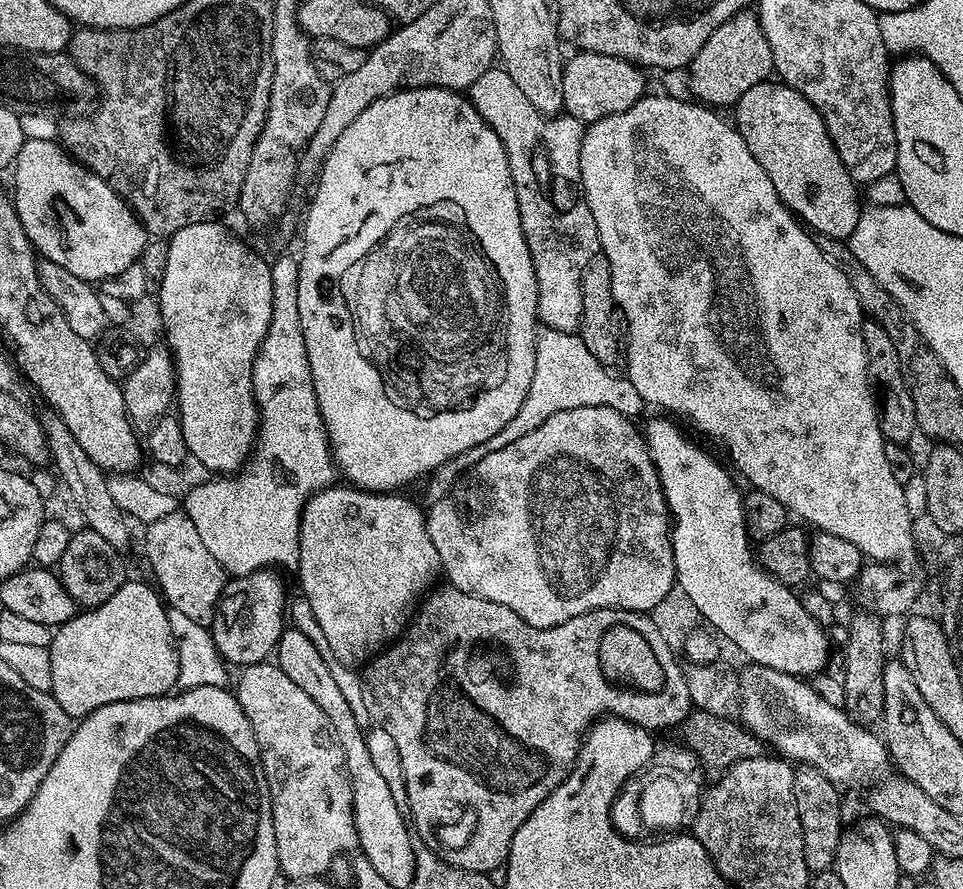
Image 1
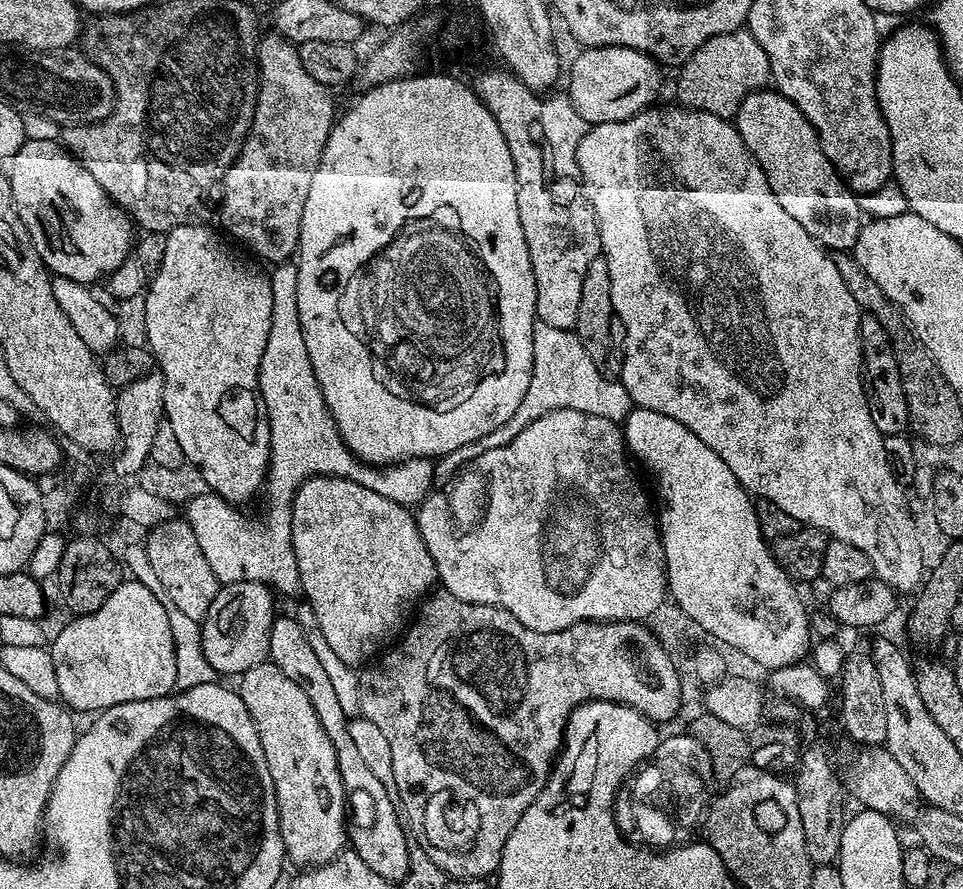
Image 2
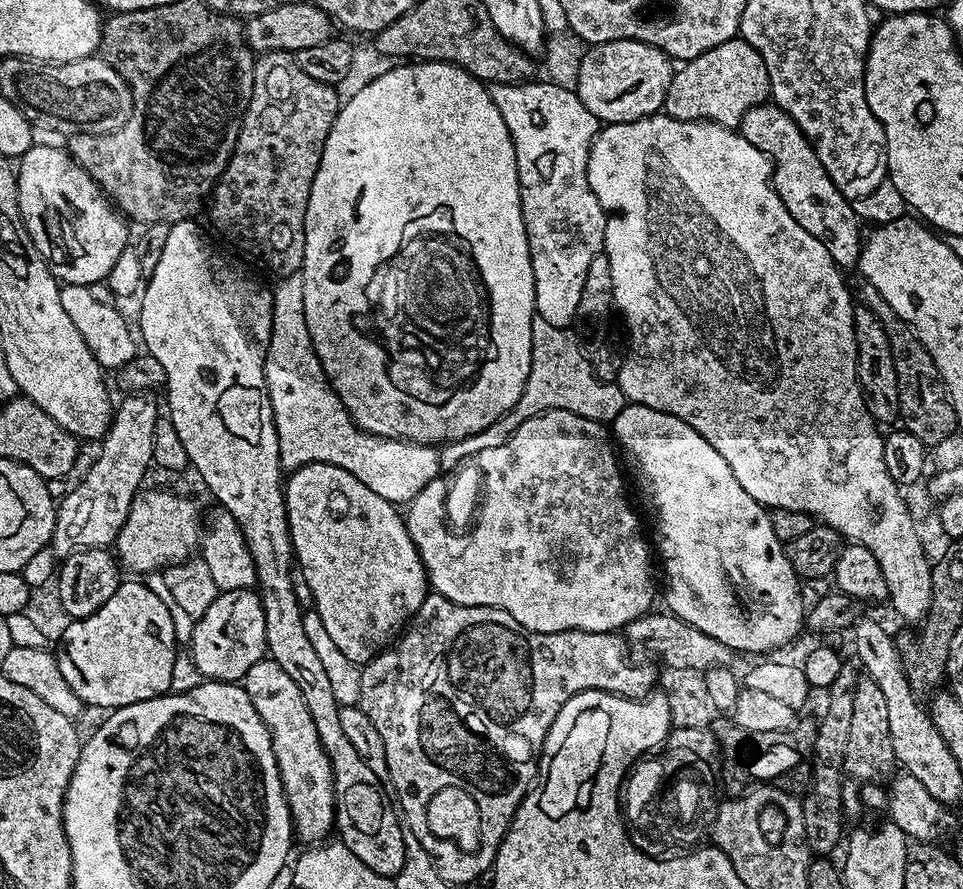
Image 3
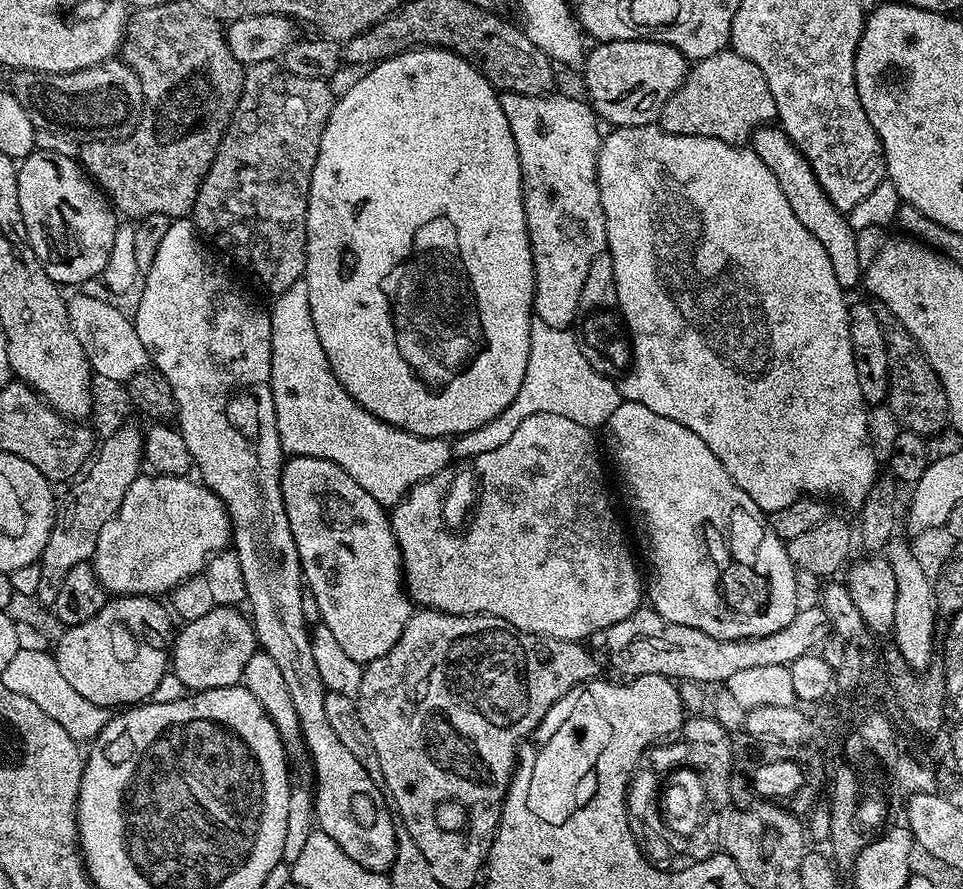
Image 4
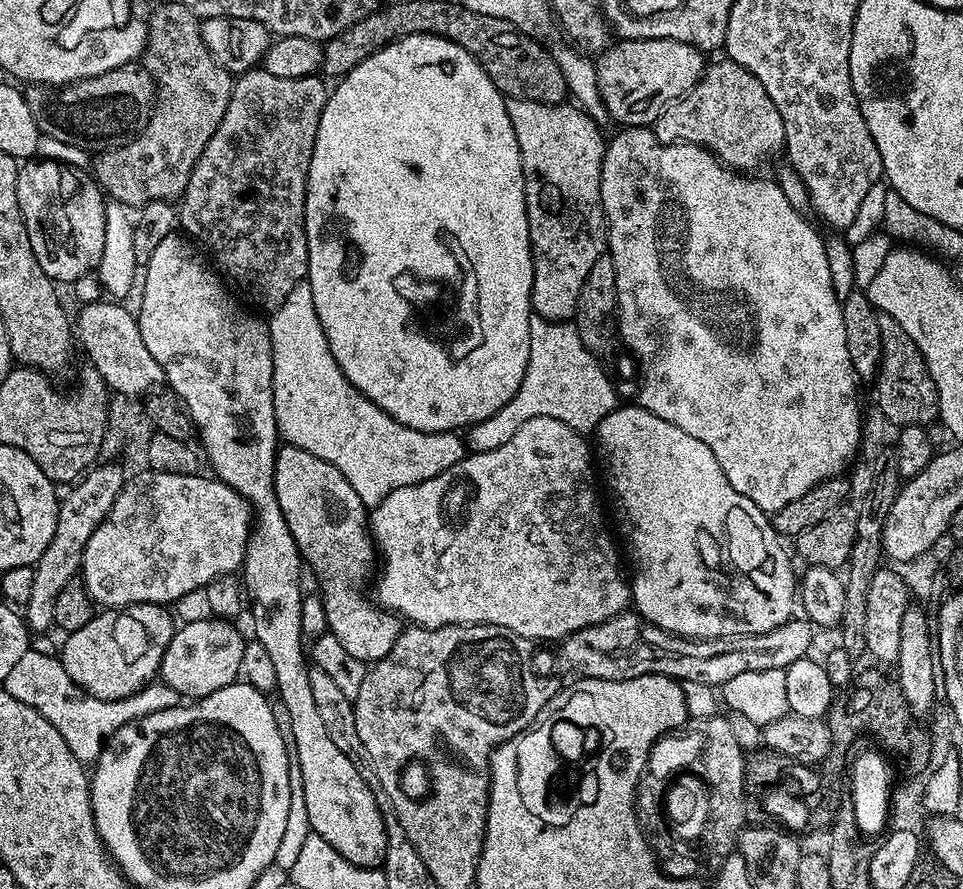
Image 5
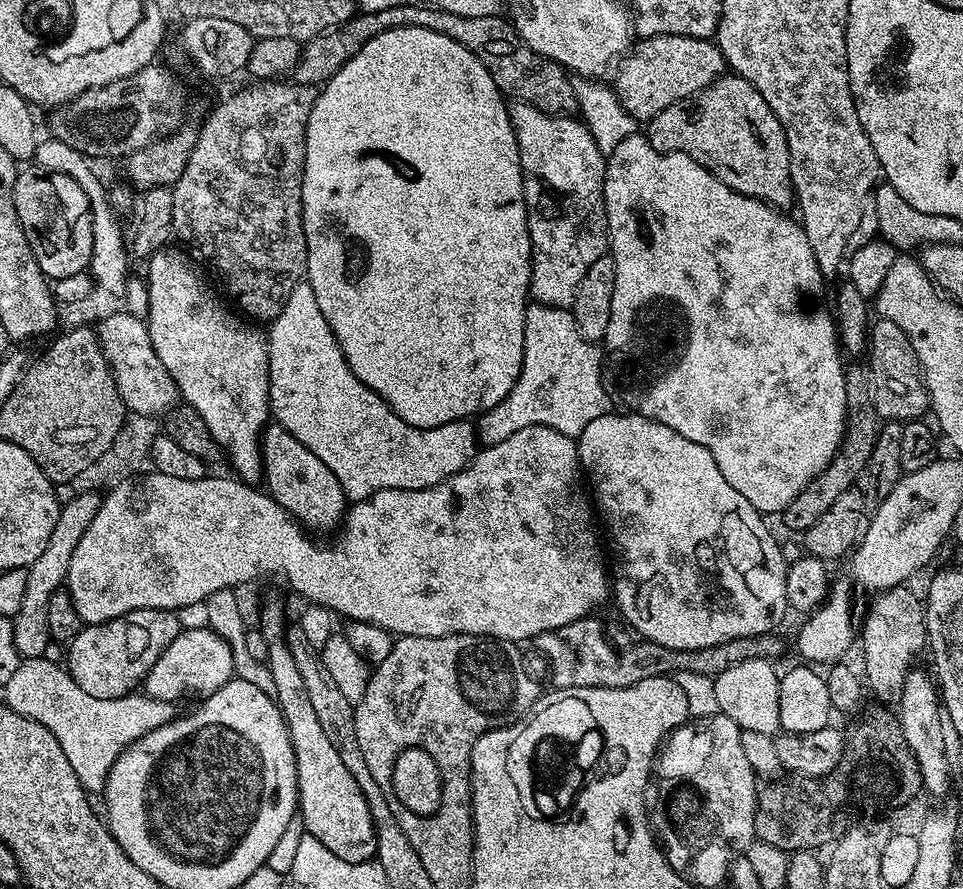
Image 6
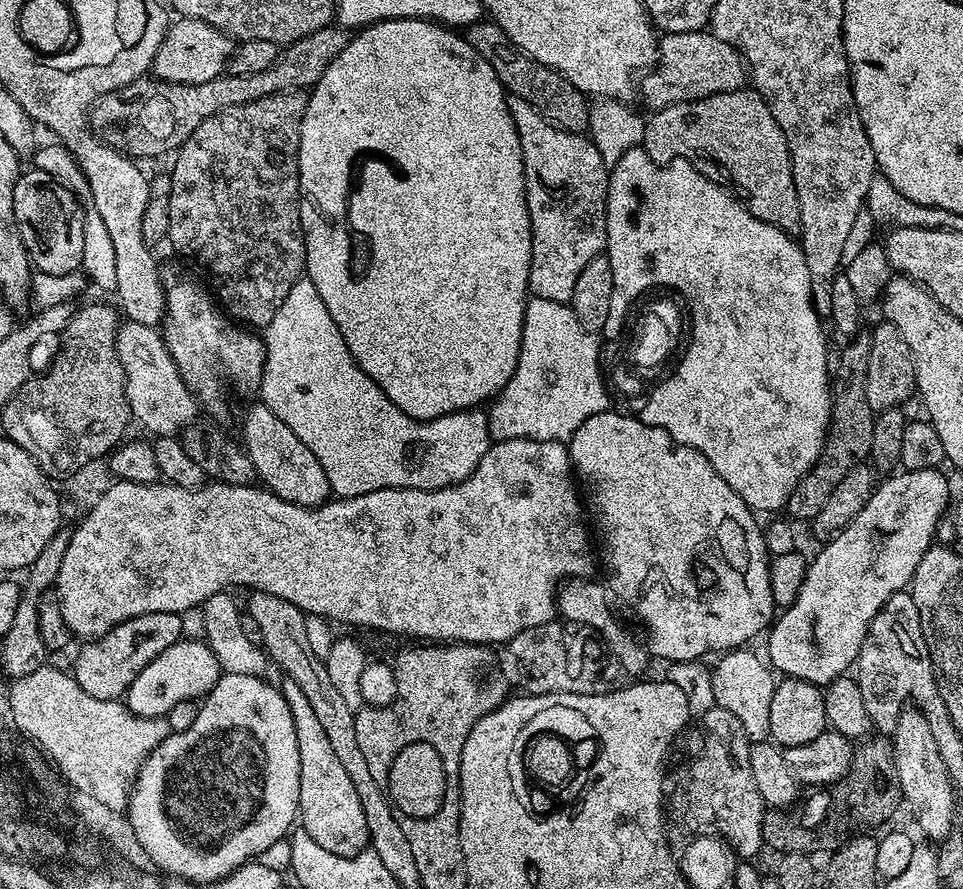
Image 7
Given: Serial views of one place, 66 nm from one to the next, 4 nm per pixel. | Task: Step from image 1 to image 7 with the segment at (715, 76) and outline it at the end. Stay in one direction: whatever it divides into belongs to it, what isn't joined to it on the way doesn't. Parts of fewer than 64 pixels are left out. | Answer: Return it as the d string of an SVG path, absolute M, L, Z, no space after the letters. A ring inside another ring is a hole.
M751 87L730 90L722 94L710 94L706 98L687 100L671 104L653 111L644 122L644 152L655 164L669 164L672 160L688 160L706 178L715 184L721 184L733 193L741 204L745 204L754 214L754 218L762 218L762 222L770 222L789 234L800 227L800 211L798 210L798 194L794 190L794 174L792 159L786 142L786 134L782 134L782 126L774 122L774 114L770 114L770 106Z

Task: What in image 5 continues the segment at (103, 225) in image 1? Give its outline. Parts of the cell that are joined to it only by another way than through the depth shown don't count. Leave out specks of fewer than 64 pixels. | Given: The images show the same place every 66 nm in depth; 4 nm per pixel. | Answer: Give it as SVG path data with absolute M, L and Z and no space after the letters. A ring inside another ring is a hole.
M33 158L19 165L16 173L18 206L34 250L34 258L53 282L80 280L84 275L95 273L102 258L102 246L106 246L106 203L105 193L95 179L83 180L81 173L57 160Z

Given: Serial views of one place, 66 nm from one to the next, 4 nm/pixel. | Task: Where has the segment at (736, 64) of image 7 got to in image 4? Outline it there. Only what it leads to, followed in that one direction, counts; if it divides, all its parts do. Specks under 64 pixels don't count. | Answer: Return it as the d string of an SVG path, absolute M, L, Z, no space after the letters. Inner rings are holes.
M605 40L595 45L596 49L589 51L584 58L582 75L584 88L588 91L587 103L592 105L593 112L605 125L618 128L655 124L659 121L662 106L682 86L690 67L684 55L669 44L653 40Z

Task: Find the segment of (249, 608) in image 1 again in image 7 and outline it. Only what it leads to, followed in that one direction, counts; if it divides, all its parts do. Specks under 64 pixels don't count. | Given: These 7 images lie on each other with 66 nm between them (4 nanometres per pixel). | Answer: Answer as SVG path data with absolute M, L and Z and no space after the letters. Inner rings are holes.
M178 639L174 646L166 646L128 688L126 703L135 716L167 717L174 706L183 700L199 701L212 691L221 678L220 663L217 662L210 646L204 640Z

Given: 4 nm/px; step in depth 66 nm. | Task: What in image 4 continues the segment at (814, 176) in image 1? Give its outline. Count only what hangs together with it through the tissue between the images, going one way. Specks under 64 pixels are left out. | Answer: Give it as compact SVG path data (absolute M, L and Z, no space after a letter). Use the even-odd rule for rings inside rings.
M765 126L756 129L750 137L750 147L753 152L762 158L766 166L770 166L771 172L778 181L778 186L782 189L782 194L786 197L786 202L790 205L790 210L798 217L798 222L813 234L818 242L822 243L823 249L830 257L830 264L833 267L834 276L838 284L846 292L857 286L863 279L864 265L858 258L856 247L856 233L849 226L848 217L833 206L833 203L826 198L825 191L821 184L814 178L814 172L810 170L809 163L788 140L782 128L778 126Z

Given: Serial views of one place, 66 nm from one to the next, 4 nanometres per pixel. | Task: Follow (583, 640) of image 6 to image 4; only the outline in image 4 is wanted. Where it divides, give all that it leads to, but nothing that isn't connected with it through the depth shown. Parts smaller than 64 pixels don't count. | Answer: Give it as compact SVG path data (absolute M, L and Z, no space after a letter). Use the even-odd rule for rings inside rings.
M642 606L630 614L630 618L622 618L622 622L614 622L614 626L604 629L602 635L593 635L590 644L593 649L604 644L609 662L624 678L658 674L673 682L692 680L705 686L720 686L742 670L757 669L758 666L789 667L796 659L819 649L829 639L828 632L828 615L819 606L801 607L782 630L746 640L714 638L694 626L672 624L651 606Z

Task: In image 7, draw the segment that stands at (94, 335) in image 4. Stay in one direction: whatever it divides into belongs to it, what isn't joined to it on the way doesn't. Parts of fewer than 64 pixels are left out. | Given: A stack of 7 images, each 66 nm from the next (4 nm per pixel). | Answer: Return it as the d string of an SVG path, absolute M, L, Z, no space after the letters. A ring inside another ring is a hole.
M133 320L121 323L119 330L116 331L116 349L118 362L122 362L122 370L126 378L126 398L135 423L140 423L146 431L152 432L153 437L176 436L197 419L198 401L186 386L170 350L164 345L163 335L153 325Z

